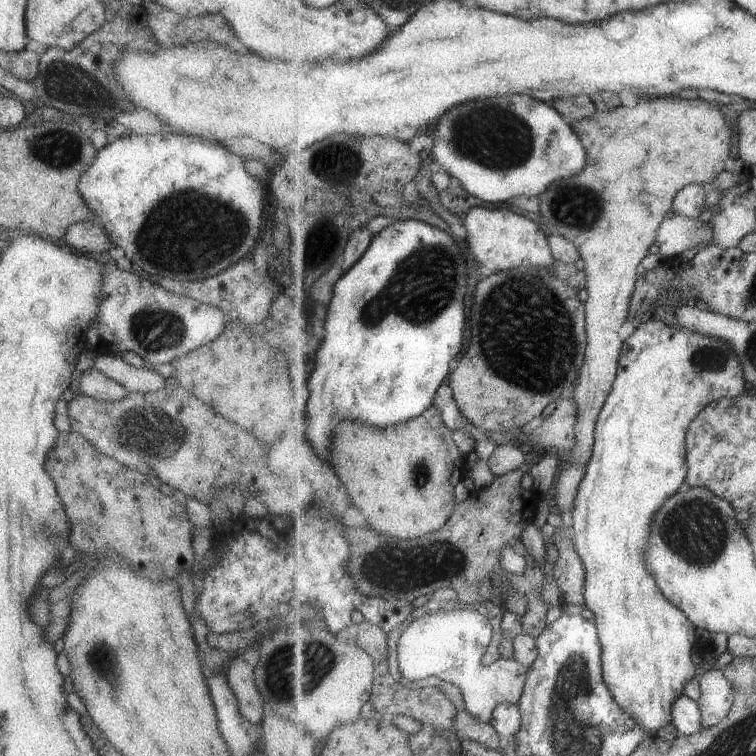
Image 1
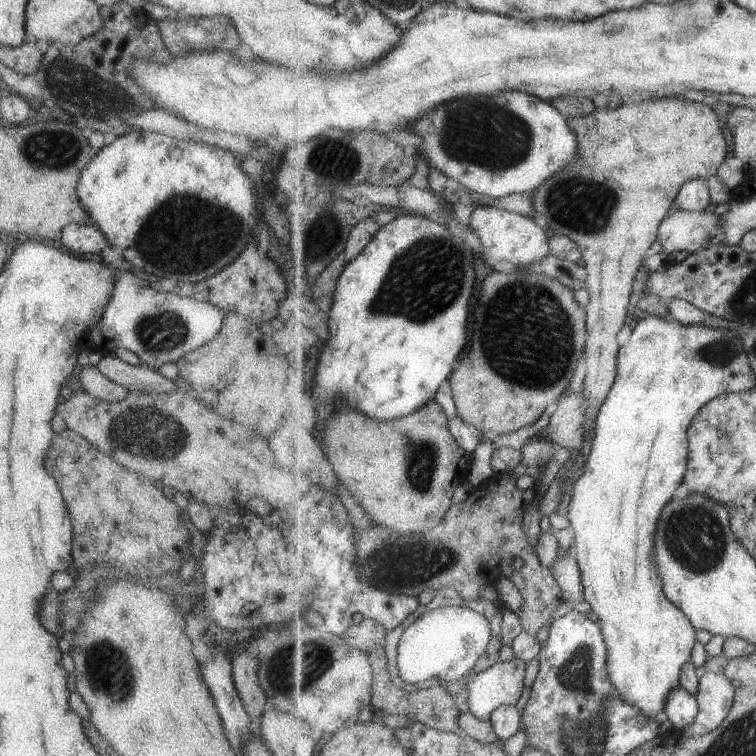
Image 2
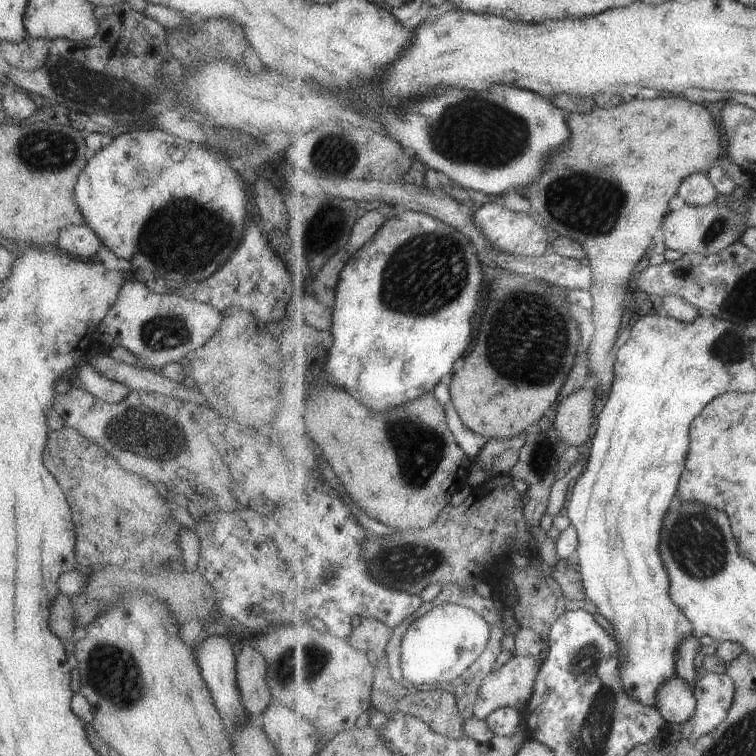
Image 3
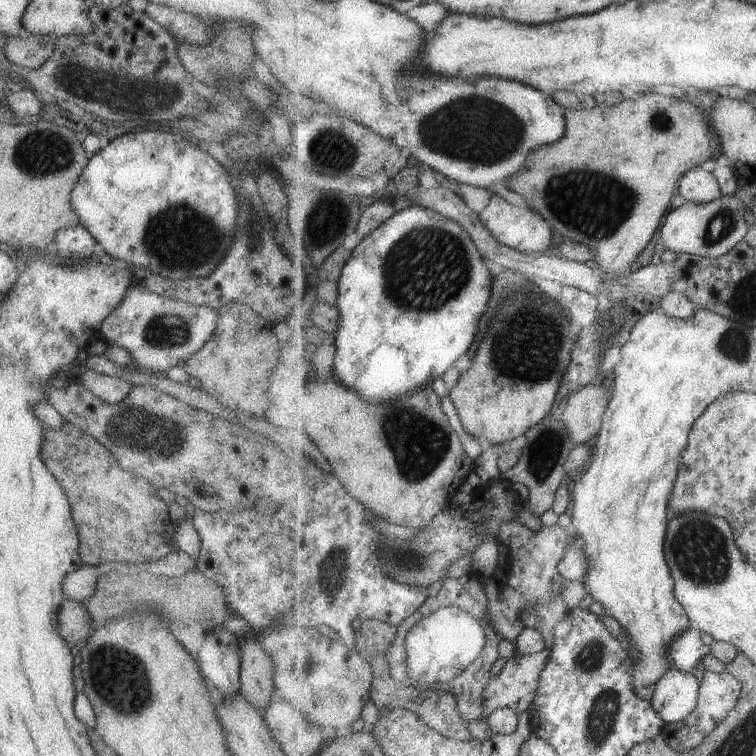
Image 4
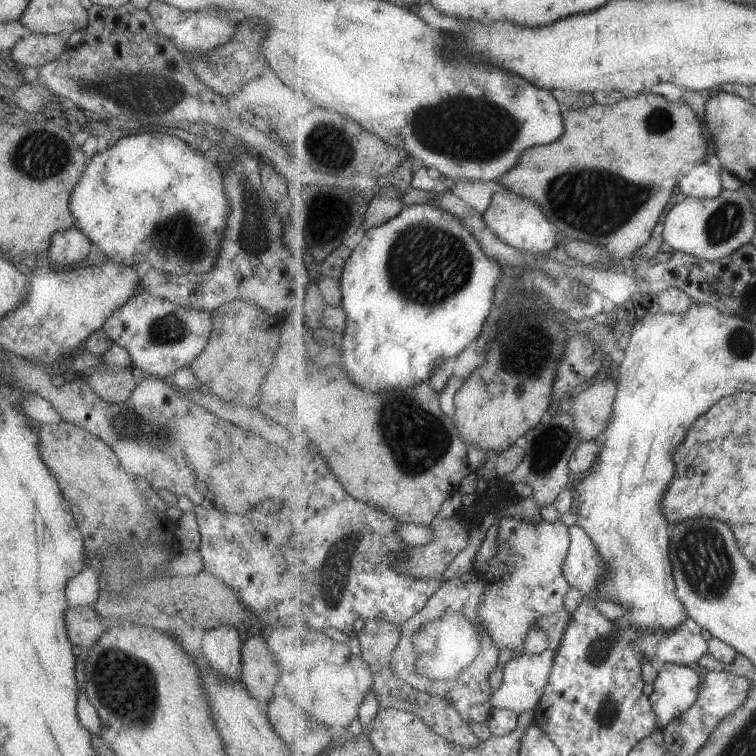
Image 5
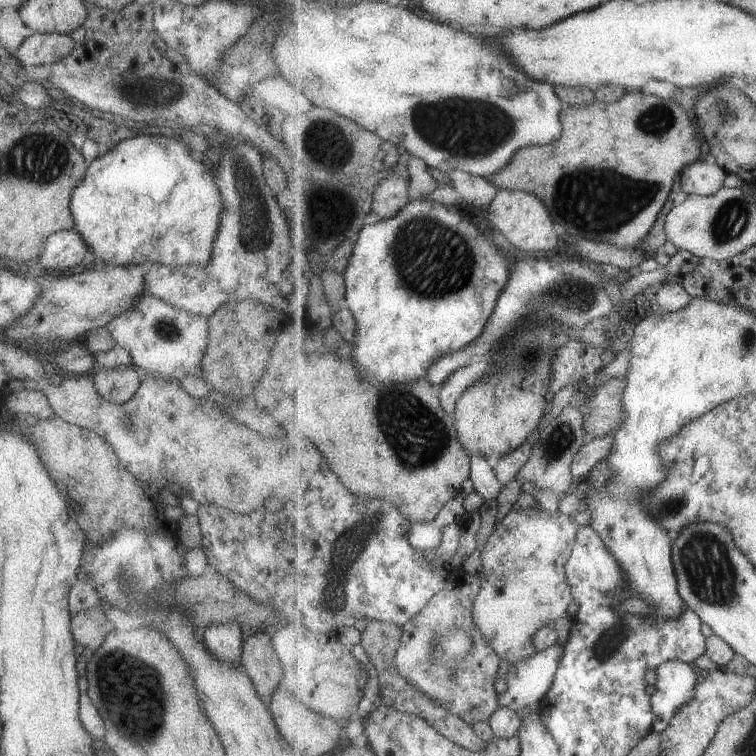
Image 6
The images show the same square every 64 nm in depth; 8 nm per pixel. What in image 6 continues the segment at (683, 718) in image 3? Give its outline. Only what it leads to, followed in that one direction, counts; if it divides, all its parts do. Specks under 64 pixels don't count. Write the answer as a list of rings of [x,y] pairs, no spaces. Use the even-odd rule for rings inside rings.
[[[667,660],[656,669],[656,691],[652,699],[655,723],[653,731],[660,734],[669,728],[677,712],[695,698],[699,676],[695,665],[683,660]]]

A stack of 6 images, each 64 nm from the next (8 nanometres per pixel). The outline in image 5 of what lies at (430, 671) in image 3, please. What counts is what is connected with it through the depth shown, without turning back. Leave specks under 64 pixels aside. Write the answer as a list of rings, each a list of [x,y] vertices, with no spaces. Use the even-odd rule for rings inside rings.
[[[445,612],[439,620],[423,624],[423,628],[413,636],[415,654],[417,654],[417,674],[427,676],[431,680],[443,680],[459,674],[461,669],[467,668],[482,646],[482,631],[479,624],[473,624],[461,612]]]

